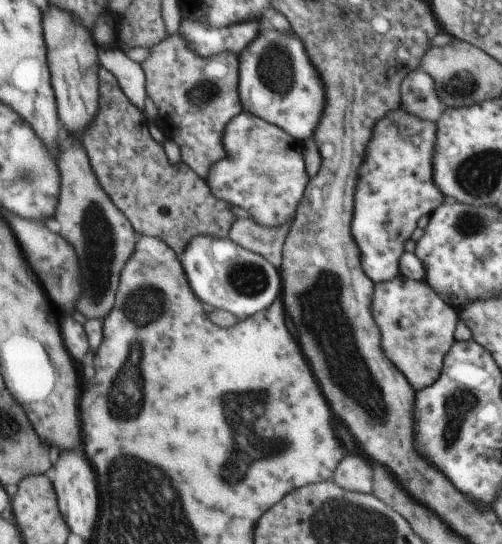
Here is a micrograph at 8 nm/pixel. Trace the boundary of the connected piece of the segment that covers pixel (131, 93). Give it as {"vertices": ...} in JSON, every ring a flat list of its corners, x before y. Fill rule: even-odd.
{"vertices":[[99,46,100,64,118,77,124,93,141,110,148,96,148,78,142,65,135,62,121,49,112,46]]}

